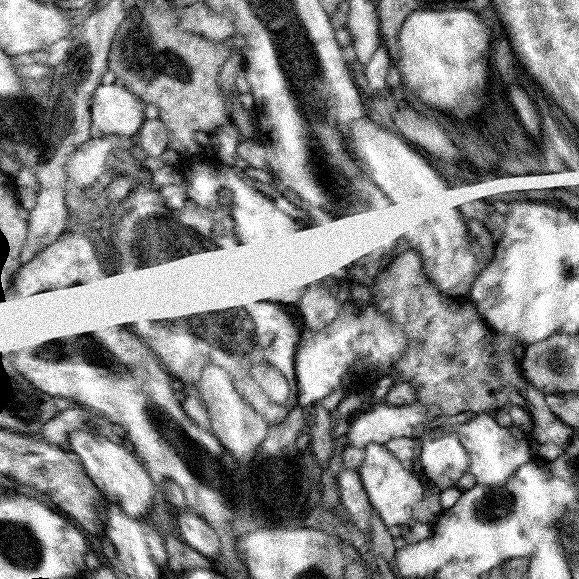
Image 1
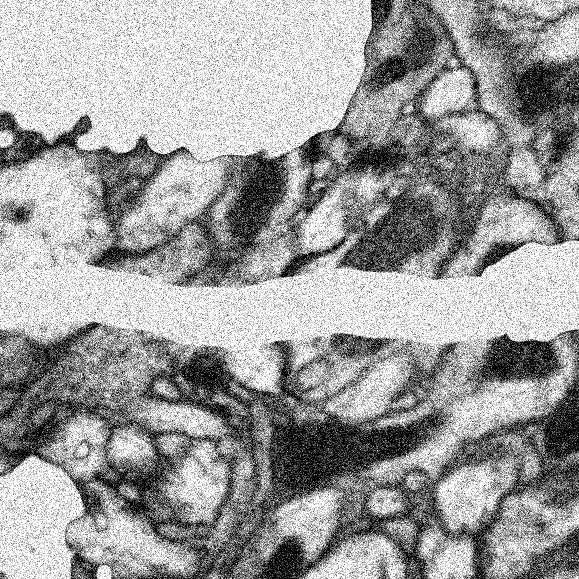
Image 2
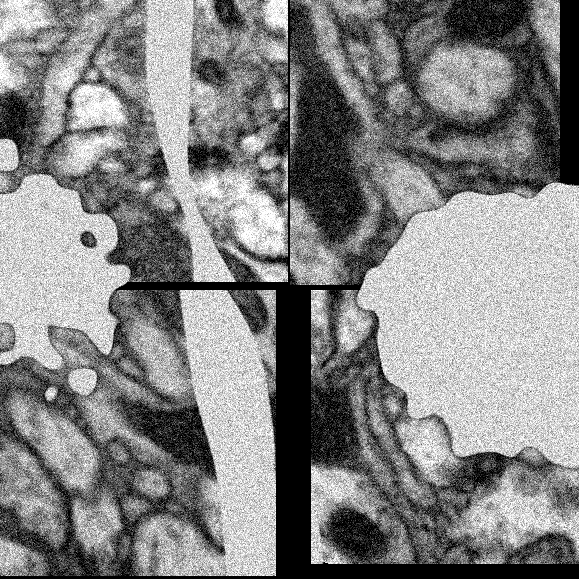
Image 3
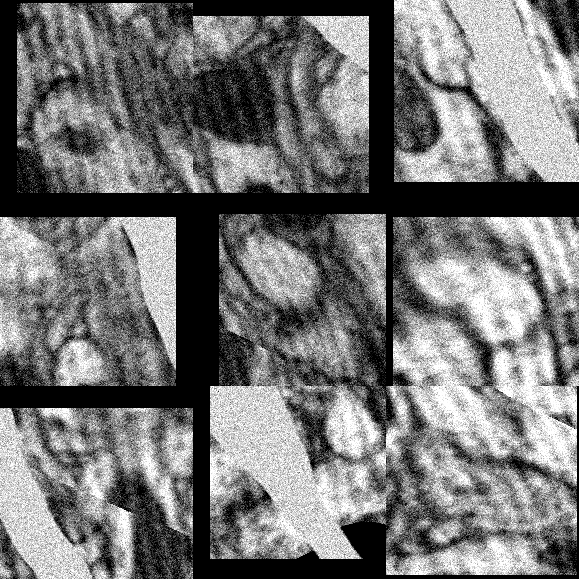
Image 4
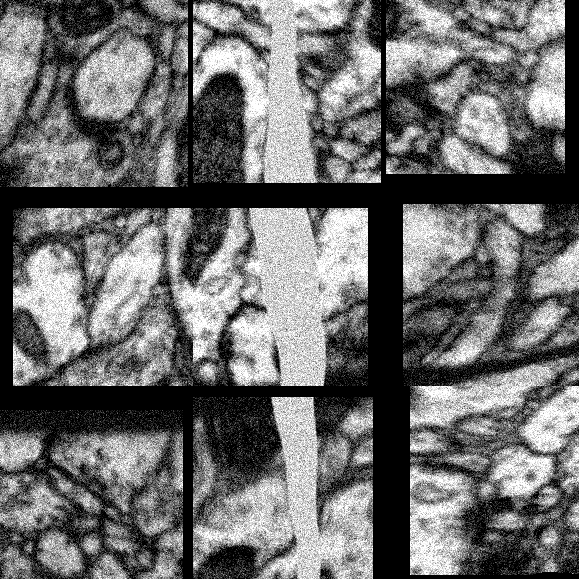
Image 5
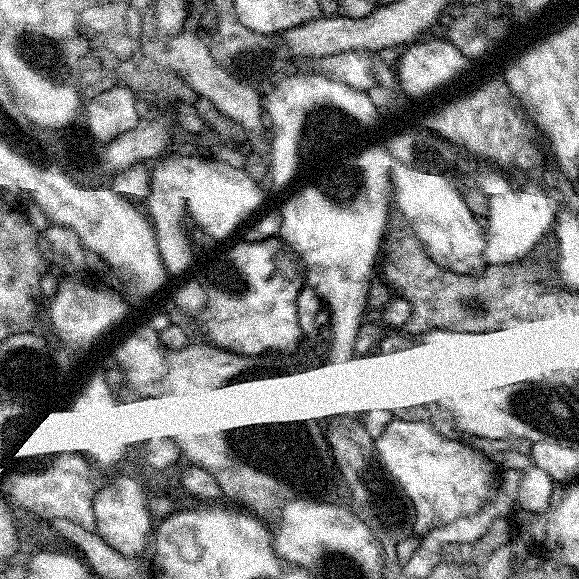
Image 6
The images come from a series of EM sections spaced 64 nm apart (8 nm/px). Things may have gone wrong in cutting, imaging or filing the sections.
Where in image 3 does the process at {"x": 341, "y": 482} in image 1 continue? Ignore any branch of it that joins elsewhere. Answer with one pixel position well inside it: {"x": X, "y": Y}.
{"x": 383, "y": 429}

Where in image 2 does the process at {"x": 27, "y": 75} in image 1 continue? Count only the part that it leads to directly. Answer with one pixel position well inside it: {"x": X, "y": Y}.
{"x": 525, "y": 38}

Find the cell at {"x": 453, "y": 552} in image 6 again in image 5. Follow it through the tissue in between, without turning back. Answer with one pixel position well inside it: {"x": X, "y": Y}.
{"x": 116, "y": 537}

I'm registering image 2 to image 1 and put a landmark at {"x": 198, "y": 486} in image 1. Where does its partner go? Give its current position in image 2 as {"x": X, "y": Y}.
{"x": 392, "y": 460}

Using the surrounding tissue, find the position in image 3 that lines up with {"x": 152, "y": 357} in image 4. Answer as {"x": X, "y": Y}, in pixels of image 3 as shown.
{"x": 211, "y": 99}

